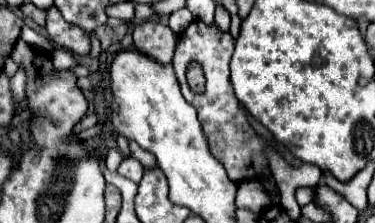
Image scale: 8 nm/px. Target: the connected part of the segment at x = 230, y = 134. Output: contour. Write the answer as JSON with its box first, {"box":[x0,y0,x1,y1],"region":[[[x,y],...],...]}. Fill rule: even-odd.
{"box":[172,19,300,183],"region":[[[194,19],[182,31],[180,43],[178,43],[174,59],[172,59],[172,65],[174,65],[174,71],[176,71],[184,99],[198,109],[198,121],[202,125],[204,137],[208,139],[210,153],[224,165],[228,177],[232,177],[232,181],[236,181],[236,183],[240,183],[244,179],[266,179],[266,177],[270,177],[270,163],[268,163],[268,157],[264,151],[266,147],[272,147],[278,155],[282,155],[282,159],[288,165],[292,165],[292,167],[300,165],[300,159],[294,157],[282,143],[258,135],[256,129],[250,125],[248,115],[240,109],[240,105],[232,93],[232,85],[228,81],[228,63],[230,63],[232,53],[234,53],[234,39],[230,33],[220,31],[220,27],[216,23],[206,25],[198,19]],[[194,59],[202,65],[204,77],[206,77],[206,91],[202,95],[196,95],[194,91],[190,91],[186,79],[186,67]]]}

